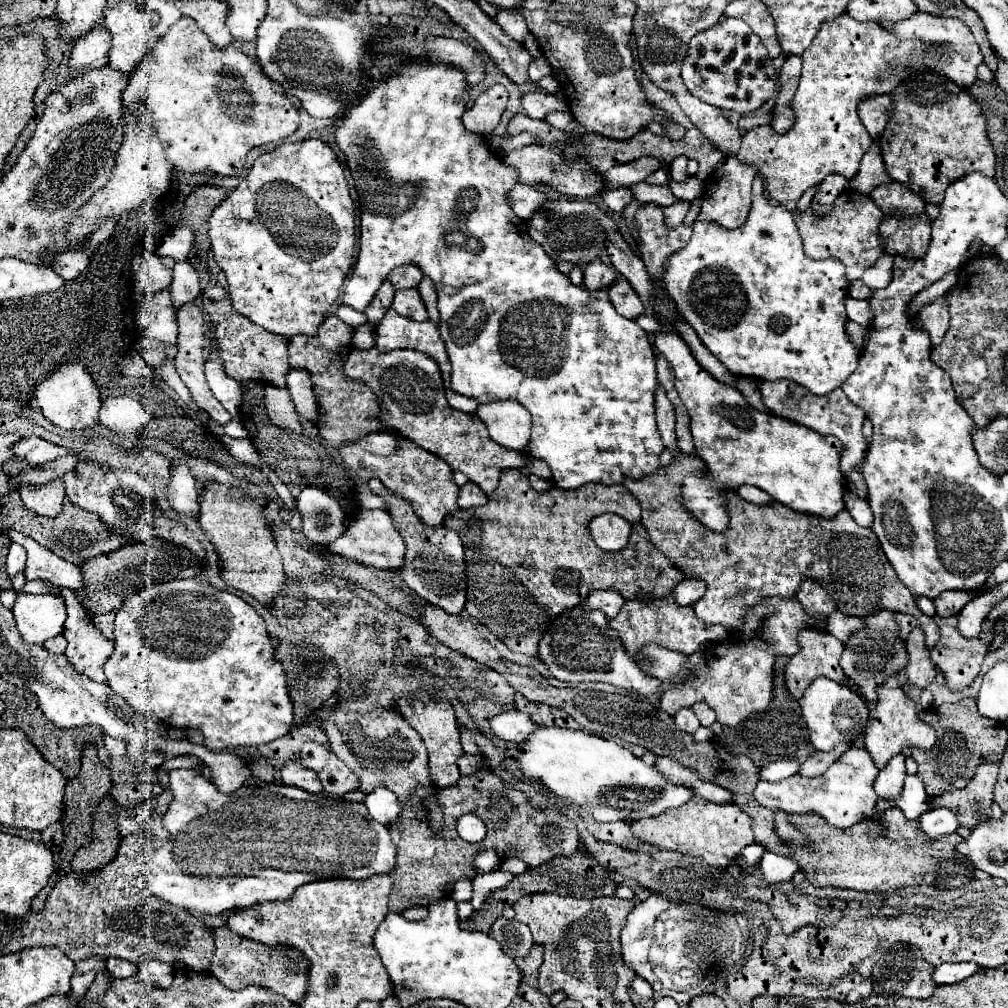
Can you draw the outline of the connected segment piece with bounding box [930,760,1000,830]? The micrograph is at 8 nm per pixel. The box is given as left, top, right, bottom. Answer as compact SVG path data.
M980 760L976 768L976 776L968 782L966 788L948 792L944 796L932 796L932 806L948 808L956 814L958 824L966 830L976 828L980 820L992 818L992 790L998 778L1000 764L988 764L988 760Z

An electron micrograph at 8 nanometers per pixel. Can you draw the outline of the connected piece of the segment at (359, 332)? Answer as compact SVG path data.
M370 322L354 328L352 348L364 350L364 348L374 348L374 346L376 346L376 332L374 332L374 326Z

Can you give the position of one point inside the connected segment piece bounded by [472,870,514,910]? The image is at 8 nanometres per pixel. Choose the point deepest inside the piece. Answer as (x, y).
(484, 884)

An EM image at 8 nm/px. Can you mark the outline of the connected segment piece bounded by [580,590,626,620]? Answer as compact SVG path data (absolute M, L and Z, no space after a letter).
M592 590L590 596L580 606L582 608L602 610L608 616L608 620L610 620L610 618L614 618L620 612L624 602L626 600L622 598L622 594L618 590Z

